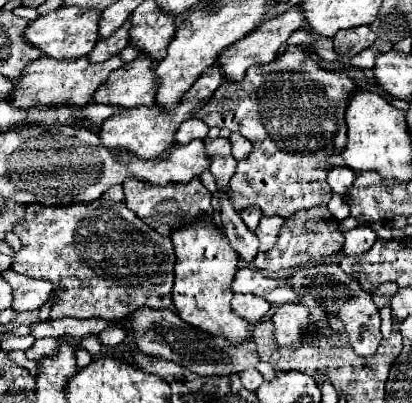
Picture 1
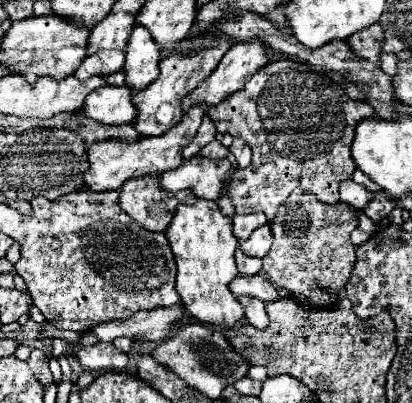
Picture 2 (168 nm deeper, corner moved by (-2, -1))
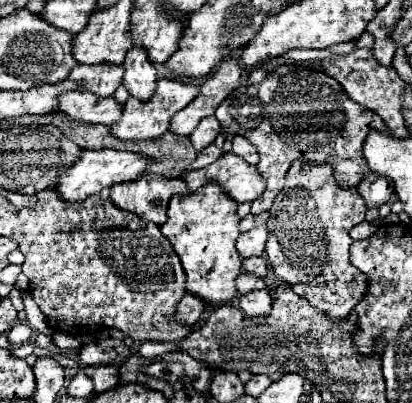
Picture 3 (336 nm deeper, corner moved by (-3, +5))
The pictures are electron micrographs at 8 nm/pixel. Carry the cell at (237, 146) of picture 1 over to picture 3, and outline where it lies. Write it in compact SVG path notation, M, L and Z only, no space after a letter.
M237 135L237 137L233 139L233 153L239 155L239 157L243 157L249 165L257 165L257 163L259 163L259 153L257 153L257 149L255 149L245 137L241 137L241 135Z

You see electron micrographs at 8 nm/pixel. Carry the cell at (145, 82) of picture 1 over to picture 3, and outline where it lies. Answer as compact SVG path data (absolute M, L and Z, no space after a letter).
M67 91L59 97L57 111L85 123L101 123L101 125L113 125L121 117L121 105L113 99L101 99L87 91Z

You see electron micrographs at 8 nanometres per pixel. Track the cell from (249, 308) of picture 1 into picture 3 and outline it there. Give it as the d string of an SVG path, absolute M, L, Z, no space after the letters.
M263 289L263 291L251 291L247 295L241 297L239 307L247 317L255 317L255 315L267 315L271 311L271 291Z

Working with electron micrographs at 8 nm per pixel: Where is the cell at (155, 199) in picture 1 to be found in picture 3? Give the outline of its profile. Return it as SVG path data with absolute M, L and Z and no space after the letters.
M139 175L135 181L111 187L111 203L119 209L139 215L143 221L163 225L167 221L169 179L157 181L155 175Z

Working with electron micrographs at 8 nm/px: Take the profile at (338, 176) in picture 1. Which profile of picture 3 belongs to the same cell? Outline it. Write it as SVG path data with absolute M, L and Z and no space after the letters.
M369 173L369 175L363 179L363 183L359 183L357 191L359 191L359 195L365 199L367 207L373 209L373 207L385 205L385 203L391 199L391 195L393 195L393 185L389 185L387 177L381 177L381 175L377 175L377 173Z

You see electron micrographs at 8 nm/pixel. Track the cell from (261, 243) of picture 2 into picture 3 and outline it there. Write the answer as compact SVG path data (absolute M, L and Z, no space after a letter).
M255 227L247 233L241 233L237 237L237 251L243 259L247 257L259 257L265 251L265 243L267 243L267 229L265 227Z

